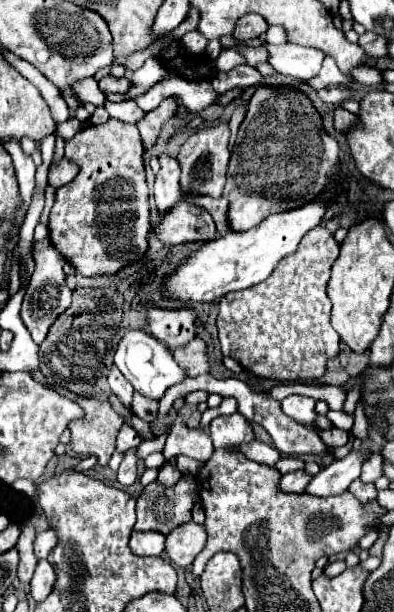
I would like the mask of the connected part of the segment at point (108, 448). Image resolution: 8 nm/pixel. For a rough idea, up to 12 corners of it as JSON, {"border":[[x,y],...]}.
{"border":[[65,388],[85,418],[69,422],[71,448],[107,466],[123,416],[109,402]]}

